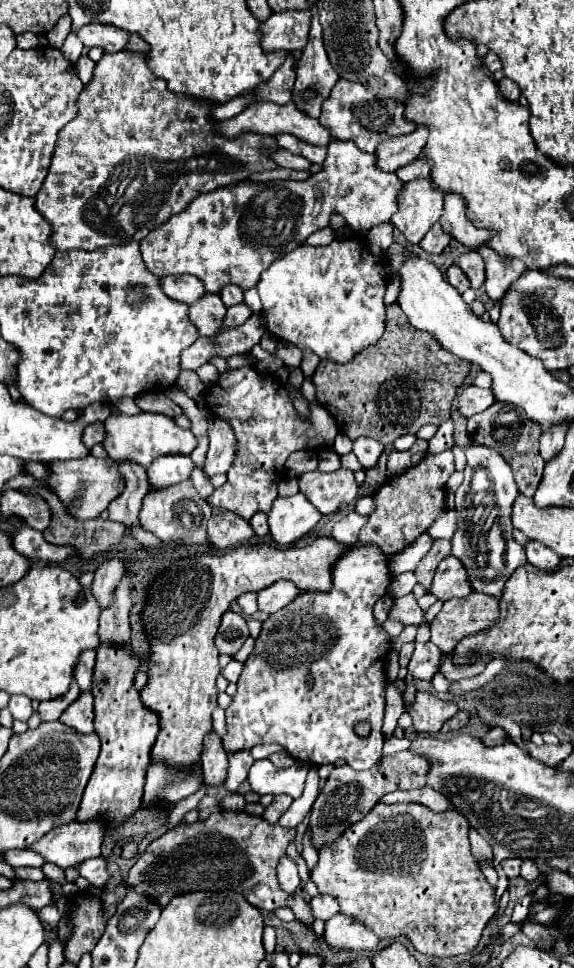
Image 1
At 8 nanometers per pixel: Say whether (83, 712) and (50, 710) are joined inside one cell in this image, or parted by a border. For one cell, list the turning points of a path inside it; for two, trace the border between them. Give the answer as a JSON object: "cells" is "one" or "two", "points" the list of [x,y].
{"cells":"two","points":[[58,721],[62,713],[79,698],[82,691]]}

